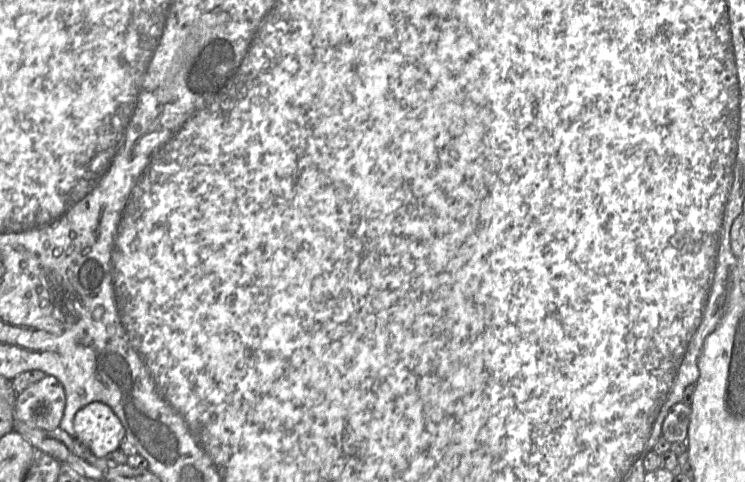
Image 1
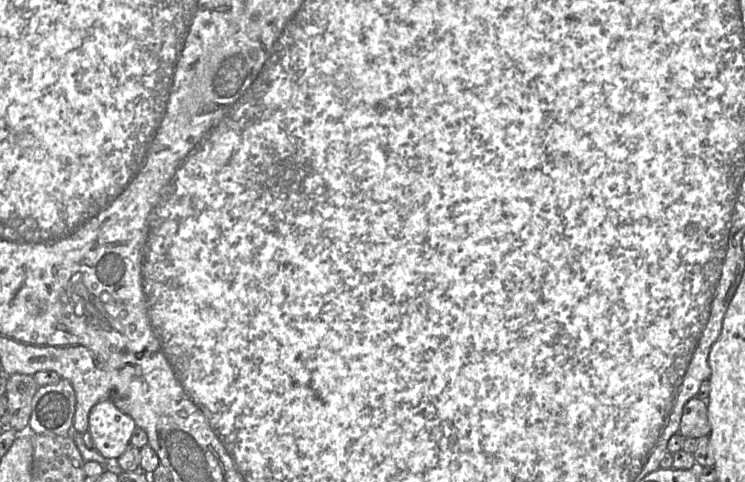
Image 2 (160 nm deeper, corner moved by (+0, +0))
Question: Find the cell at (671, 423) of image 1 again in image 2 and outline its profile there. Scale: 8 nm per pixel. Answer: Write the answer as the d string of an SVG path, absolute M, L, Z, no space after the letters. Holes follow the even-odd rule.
M697 396L691 398L683 409L679 433L683 437L700 439L710 433L708 401Z

